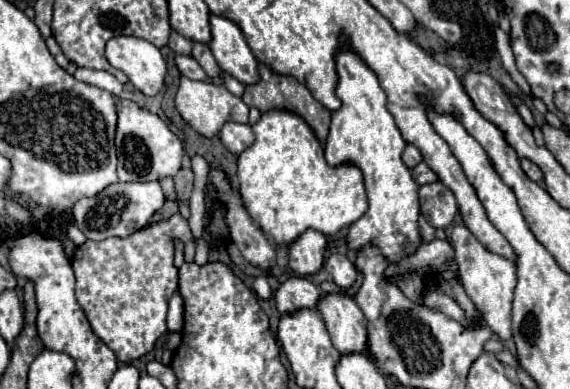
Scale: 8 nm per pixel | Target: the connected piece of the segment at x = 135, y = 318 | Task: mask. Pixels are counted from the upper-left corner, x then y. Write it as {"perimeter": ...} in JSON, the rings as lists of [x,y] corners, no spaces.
{"perimeter":[[[180,213],[142,227],[128,237],[86,241],[74,251],[72,267],[76,273],[76,299],[86,311],[92,331],[122,363],[144,357],[168,331],[168,301],[178,287],[174,241],[184,243],[184,259],[193,262],[196,251],[194,237],[188,221]]]}

